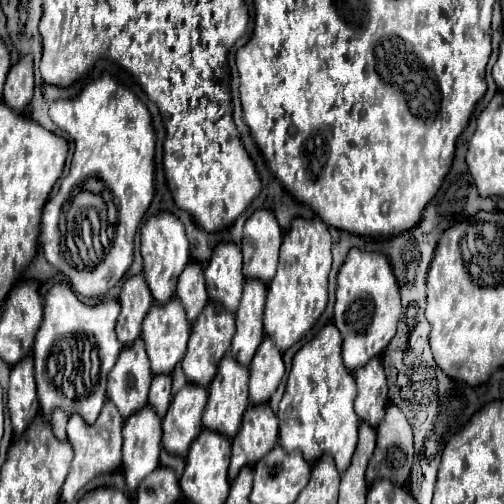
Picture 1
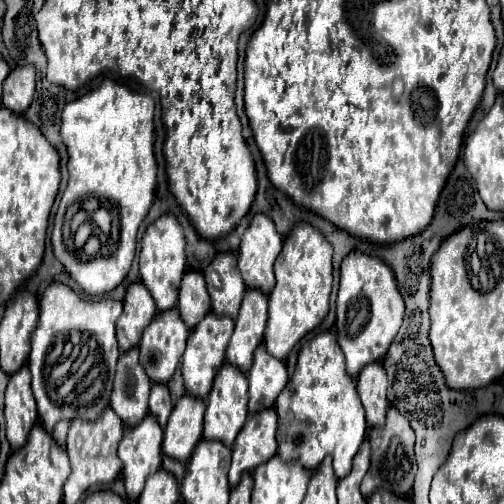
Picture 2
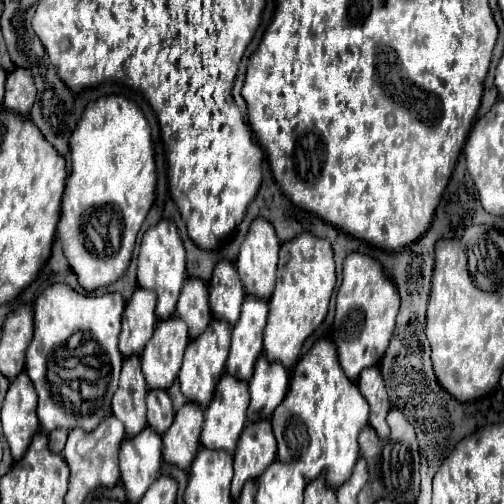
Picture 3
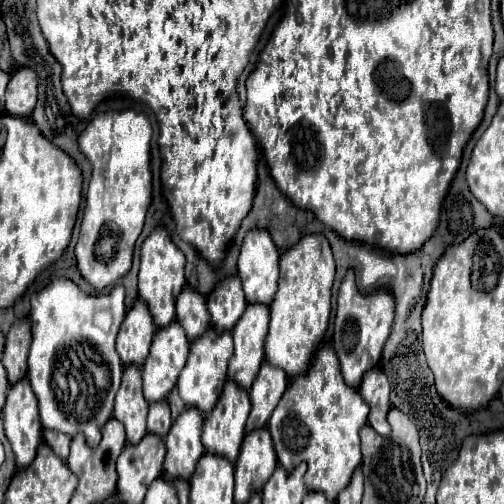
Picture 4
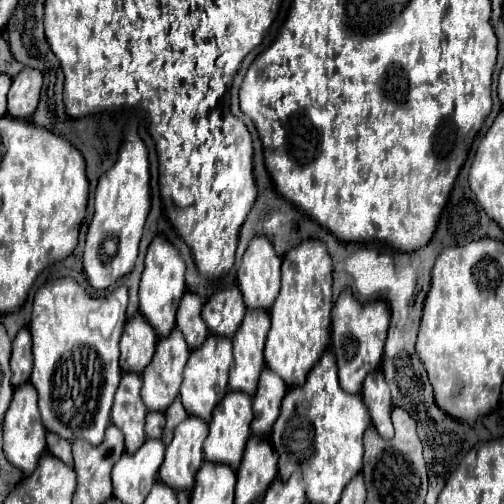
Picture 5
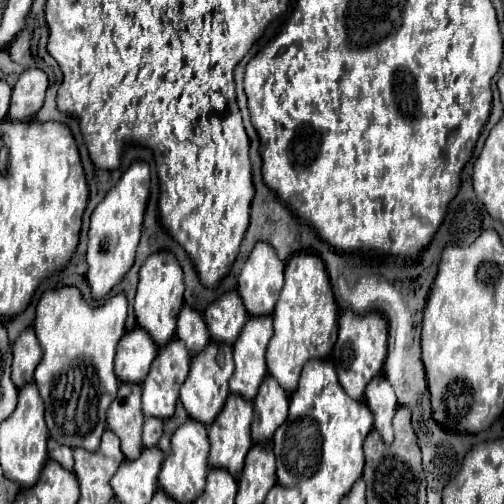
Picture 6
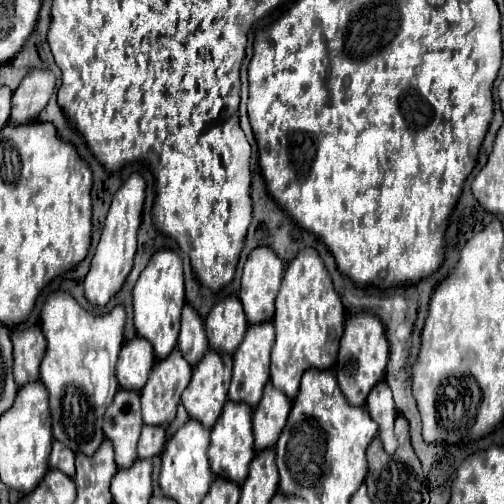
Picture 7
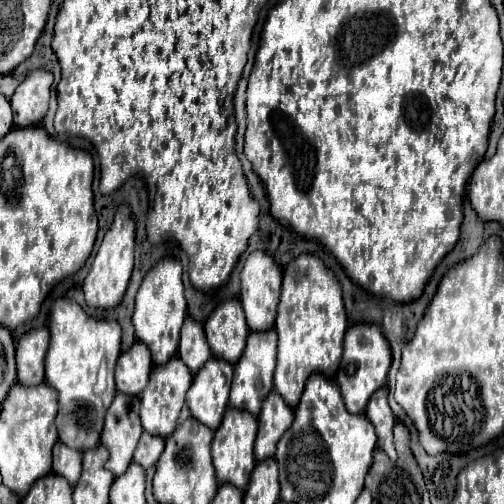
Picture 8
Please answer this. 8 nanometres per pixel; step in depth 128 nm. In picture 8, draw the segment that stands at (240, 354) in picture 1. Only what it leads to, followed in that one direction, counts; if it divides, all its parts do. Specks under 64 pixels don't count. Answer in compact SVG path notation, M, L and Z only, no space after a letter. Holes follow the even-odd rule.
M264 330L264 332L250 332L244 348L244 356L234 364L234 380L232 380L232 390L230 390L230 406L252 412L258 416L262 400L266 394L272 390L272 374L276 366L276 332L274 330Z

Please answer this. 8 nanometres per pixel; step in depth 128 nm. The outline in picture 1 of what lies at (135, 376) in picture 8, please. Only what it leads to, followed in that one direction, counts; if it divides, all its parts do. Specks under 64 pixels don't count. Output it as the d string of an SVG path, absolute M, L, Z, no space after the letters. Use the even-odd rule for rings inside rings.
M142 274L132 276L122 284L118 302L122 306L122 312L116 322L116 334L118 334L118 340L124 346L128 346L136 338L140 338L142 320L152 306L152 294Z

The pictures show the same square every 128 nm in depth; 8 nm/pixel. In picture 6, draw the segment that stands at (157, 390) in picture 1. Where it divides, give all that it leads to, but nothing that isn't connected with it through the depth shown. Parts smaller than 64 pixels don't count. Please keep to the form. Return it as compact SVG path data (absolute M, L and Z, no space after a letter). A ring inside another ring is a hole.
M146 418L144 430L142 430L142 442L146 448L156 446L162 436L162 420L160 418Z

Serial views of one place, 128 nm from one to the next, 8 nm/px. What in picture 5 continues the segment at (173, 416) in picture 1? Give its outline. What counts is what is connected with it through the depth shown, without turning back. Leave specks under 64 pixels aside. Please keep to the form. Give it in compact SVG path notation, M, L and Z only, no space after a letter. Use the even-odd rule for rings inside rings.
M188 416L176 426L174 438L166 448L166 456L160 466L160 480L164 484L176 490L192 490L194 476L204 462L202 444L206 436L208 422L196 416Z

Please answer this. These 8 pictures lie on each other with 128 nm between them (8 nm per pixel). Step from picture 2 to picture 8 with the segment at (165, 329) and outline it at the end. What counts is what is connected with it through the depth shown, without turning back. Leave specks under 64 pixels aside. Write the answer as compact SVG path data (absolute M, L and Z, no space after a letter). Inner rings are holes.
M172 356L172 360L168 360L168 364L154 366L150 382L144 388L144 392L140 394L140 402L142 402L140 420L142 420L142 426L146 432L162 436L162 438L166 438L174 432L178 414L184 406L184 394L190 388L190 384L192 384L192 374L188 372L188 366L180 360L180 356Z

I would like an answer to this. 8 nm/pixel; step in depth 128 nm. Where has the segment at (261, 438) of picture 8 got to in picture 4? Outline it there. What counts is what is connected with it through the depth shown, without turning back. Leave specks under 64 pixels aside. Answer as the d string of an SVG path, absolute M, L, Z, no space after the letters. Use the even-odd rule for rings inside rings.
M266 360L260 366L260 372L250 388L250 400L252 400L252 412L248 416L246 430L252 428L264 428L270 420L272 410L276 408L280 396L284 394L288 386L288 378L282 368L274 368Z

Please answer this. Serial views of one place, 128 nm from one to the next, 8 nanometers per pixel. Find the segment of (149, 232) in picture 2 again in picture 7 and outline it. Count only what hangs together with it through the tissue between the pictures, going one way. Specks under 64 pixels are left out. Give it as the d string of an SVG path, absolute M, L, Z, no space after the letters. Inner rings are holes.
M158 250L152 254L148 266L134 286L134 326L140 336L152 342L156 358L168 356L176 348L180 330L180 310L184 306L184 276L182 262L172 250Z

